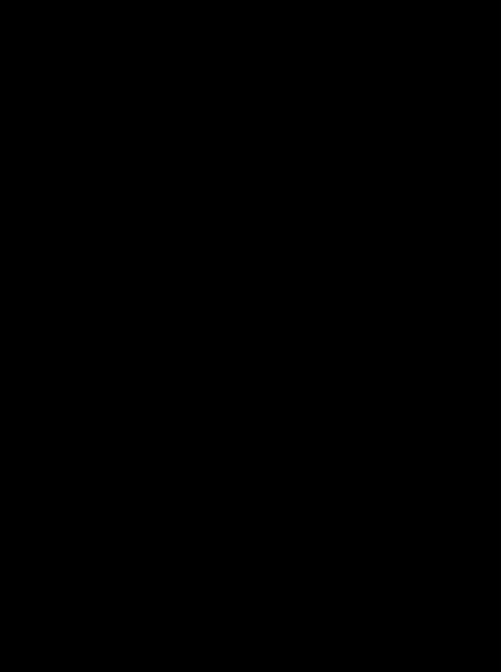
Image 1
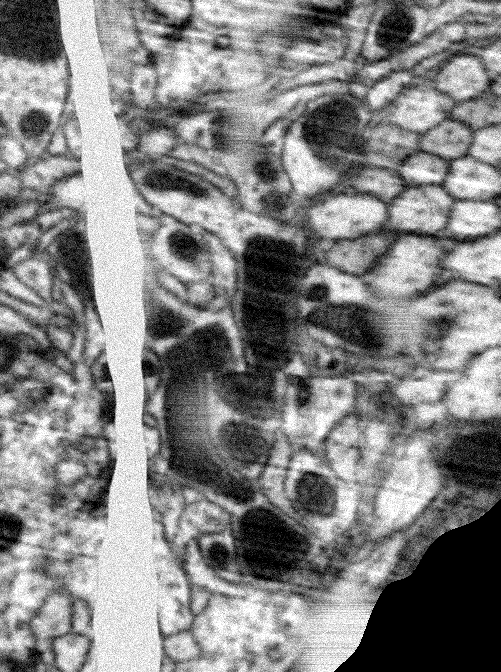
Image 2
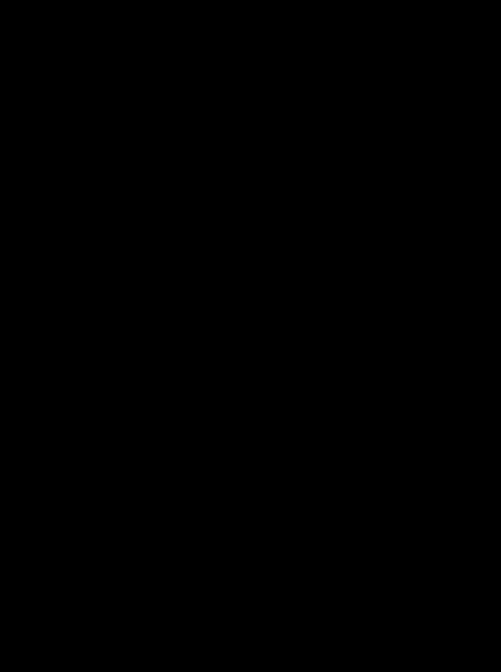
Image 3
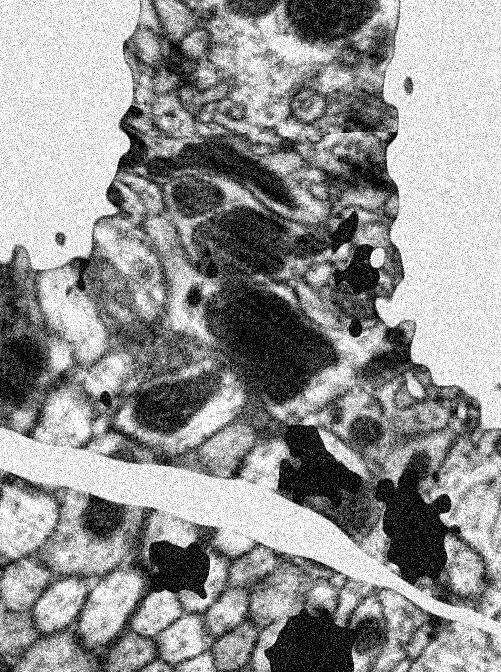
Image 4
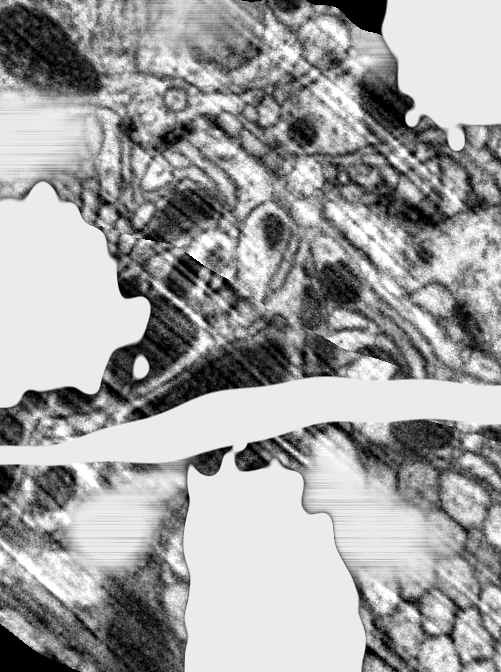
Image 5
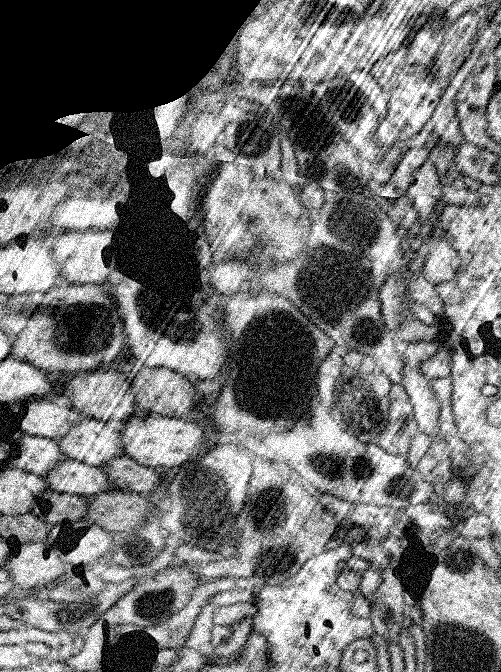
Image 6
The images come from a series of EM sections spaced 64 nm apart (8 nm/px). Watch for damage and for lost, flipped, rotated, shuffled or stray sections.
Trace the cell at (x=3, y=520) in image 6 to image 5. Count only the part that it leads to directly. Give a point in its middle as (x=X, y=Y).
(x=487, y=561)

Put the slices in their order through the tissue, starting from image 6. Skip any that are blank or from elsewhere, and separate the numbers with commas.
6, 4, 2, 5

